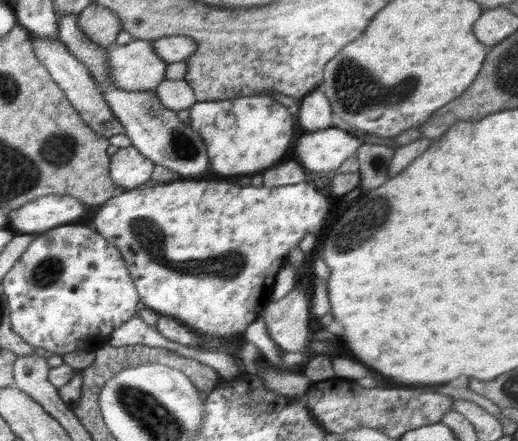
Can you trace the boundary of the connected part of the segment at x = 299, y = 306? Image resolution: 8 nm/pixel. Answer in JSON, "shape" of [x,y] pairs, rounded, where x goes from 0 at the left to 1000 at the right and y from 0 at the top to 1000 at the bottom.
{"shape":[[[571,651],[539,683],[521,683],[504,707],[519,762],[548,798],[583,800],[602,764],[598,669]]]}

